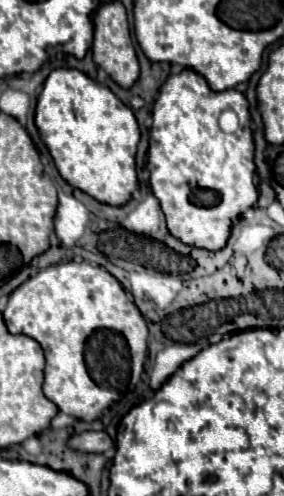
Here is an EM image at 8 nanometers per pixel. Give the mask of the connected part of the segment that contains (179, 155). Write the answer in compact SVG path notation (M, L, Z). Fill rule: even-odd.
M182 70L170 76L162 84L152 108L148 144L150 188L162 206L170 234L188 246L206 250L224 248L232 218L258 200L254 184L254 142L244 94L238 90L212 92L204 76L194 70ZM228 108L242 120L234 134L226 134L218 126L218 116ZM204 192L212 192L216 200L202 200Z

